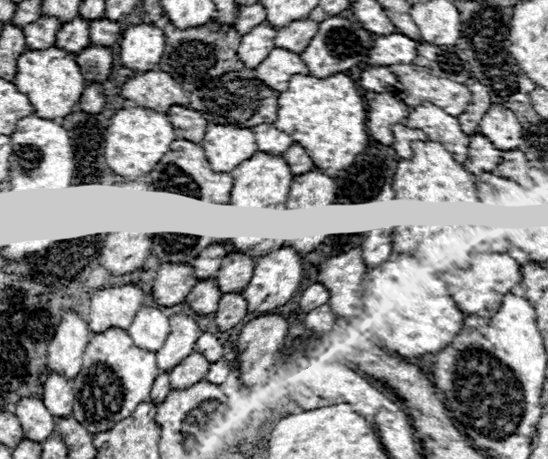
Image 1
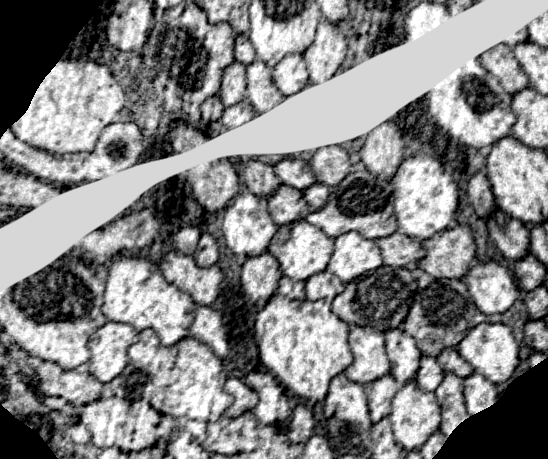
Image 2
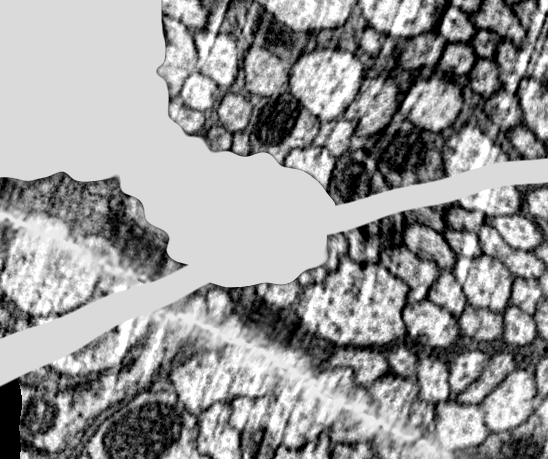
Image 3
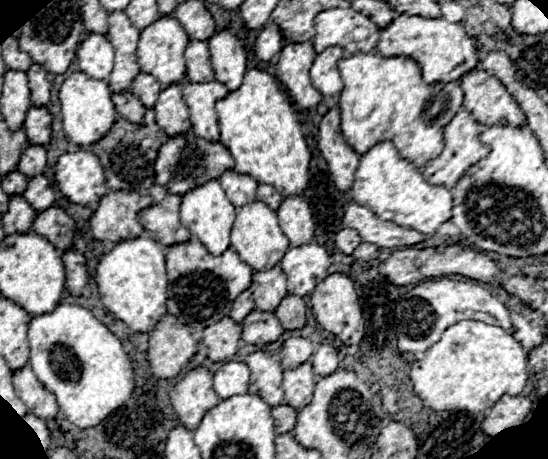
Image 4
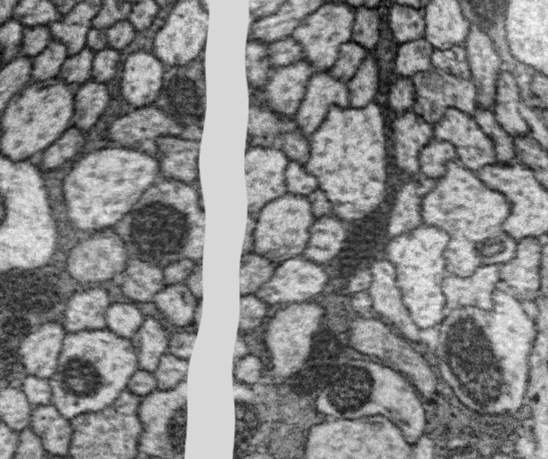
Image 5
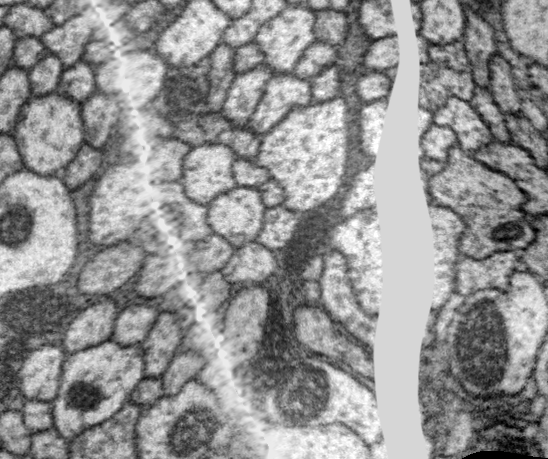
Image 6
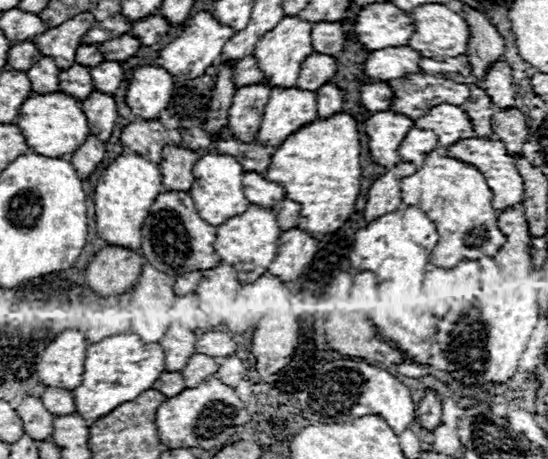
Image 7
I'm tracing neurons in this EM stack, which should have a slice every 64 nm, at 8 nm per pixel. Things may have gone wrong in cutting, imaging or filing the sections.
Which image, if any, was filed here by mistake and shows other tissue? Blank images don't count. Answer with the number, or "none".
none

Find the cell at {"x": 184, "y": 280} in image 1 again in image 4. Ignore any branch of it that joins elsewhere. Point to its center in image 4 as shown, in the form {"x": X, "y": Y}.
{"x": 222, "y": 337}

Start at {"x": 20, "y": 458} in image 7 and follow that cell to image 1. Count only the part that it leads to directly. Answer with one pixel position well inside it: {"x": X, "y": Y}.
{"x": 27, "y": 458}

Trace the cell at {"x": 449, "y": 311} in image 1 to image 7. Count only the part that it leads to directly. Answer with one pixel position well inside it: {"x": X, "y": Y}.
{"x": 397, "y": 245}

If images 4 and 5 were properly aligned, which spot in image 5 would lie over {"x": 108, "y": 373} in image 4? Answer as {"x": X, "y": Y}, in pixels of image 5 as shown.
{"x": 24, "y": 237}

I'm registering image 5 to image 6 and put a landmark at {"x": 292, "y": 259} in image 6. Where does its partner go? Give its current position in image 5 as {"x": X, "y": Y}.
{"x": 342, "y": 274}

